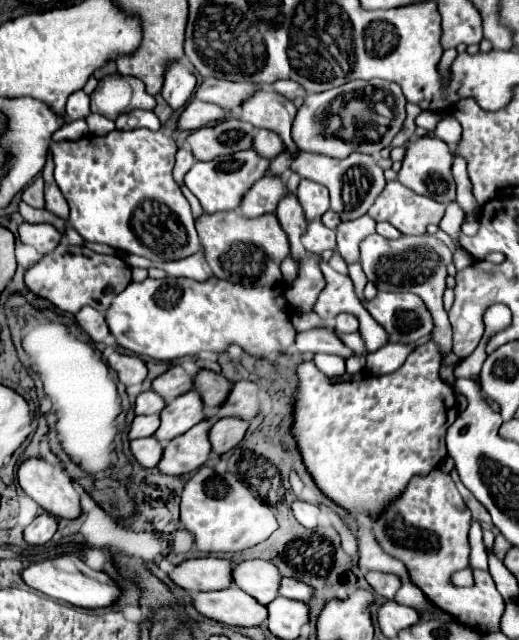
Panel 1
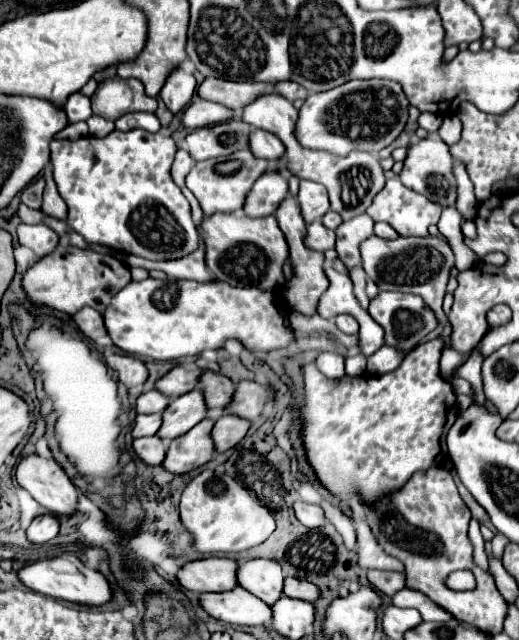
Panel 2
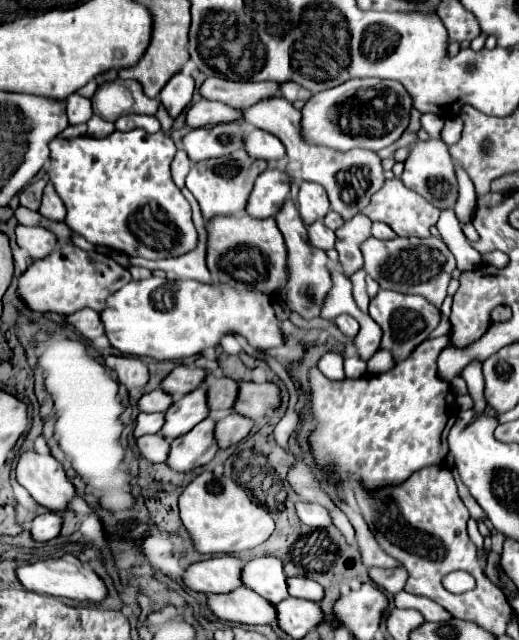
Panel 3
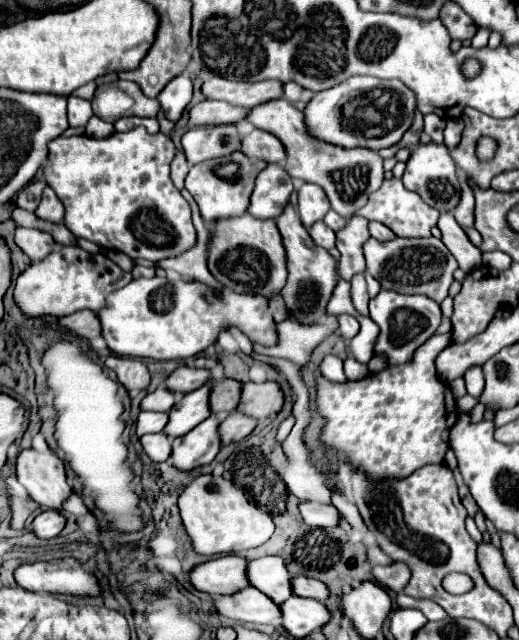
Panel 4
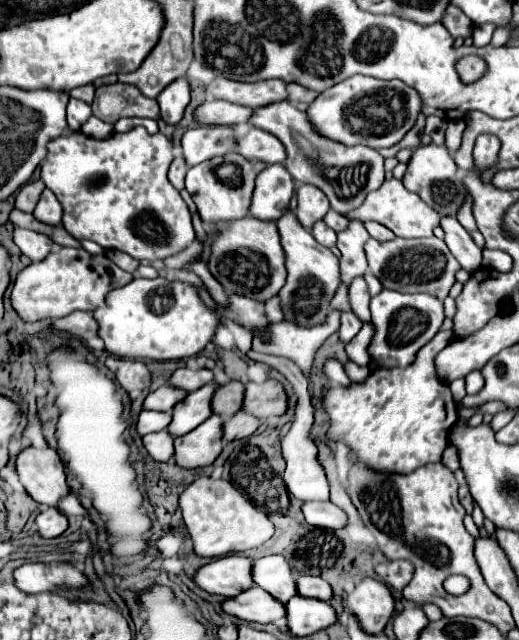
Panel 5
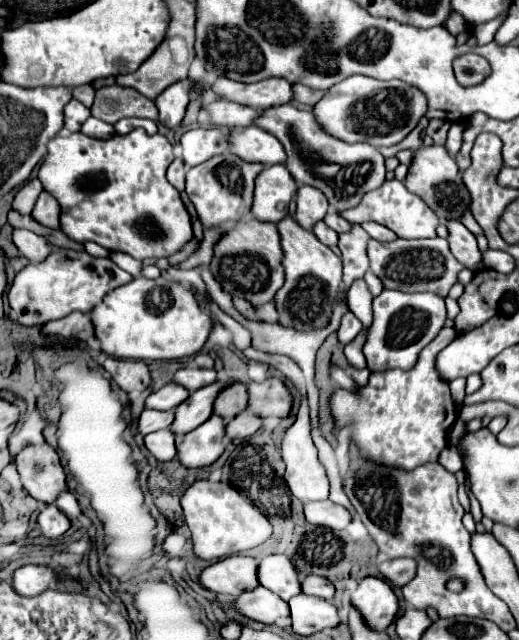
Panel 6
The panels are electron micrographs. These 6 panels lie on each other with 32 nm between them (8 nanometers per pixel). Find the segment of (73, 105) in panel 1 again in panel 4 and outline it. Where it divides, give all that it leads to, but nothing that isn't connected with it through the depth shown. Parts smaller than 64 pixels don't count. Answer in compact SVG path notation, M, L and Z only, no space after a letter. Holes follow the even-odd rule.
M68 96L68 122L70 126L84 126L92 116L92 106L88 100L78 96Z

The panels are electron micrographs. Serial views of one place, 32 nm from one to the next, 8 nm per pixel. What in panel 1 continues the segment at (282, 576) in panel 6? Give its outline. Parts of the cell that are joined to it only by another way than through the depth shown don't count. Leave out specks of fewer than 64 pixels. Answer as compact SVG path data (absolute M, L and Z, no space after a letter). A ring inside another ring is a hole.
M246 560L232 566L232 584L260 604L268 604L278 596L278 582L280 574L276 566L266 560Z

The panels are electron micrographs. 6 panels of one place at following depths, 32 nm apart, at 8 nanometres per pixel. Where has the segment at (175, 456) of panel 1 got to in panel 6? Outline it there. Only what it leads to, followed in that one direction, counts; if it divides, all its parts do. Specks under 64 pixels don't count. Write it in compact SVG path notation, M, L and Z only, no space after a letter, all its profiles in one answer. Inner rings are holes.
M212 414L204 424L194 428L192 432L184 436L176 436L176 458L180 460L180 464L186 468L202 468L216 462L224 452L224 426L226 426L224 420Z

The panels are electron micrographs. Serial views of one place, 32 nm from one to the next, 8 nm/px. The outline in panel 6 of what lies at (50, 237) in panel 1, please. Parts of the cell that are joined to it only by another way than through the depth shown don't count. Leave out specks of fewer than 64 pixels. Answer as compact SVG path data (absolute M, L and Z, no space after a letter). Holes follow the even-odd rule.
M14 230L14 244L18 246L20 254L26 256L30 262L42 262L52 250L52 244L44 240L44 236L28 230Z

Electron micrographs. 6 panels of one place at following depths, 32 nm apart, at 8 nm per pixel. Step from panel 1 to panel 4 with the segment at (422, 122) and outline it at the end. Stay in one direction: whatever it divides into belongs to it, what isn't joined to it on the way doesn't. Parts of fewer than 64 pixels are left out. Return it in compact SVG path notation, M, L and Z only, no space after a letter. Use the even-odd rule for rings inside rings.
M432 114L424 116L424 132L426 132L432 140L442 142L442 130L444 130L444 126L446 126L444 118L440 118L440 116L432 116Z

